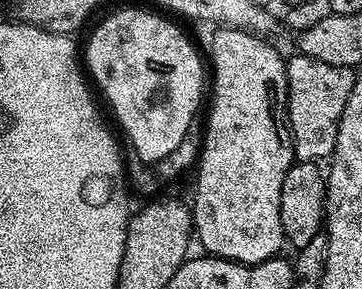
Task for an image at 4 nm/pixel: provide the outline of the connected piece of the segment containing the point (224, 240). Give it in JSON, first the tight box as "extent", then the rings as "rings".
{"extent":[192,27,296,263],"rings":[[[224,27],[213,32],[214,40],[210,43],[210,59],[208,55],[208,63],[214,66],[214,96],[209,96],[208,99],[208,107],[210,103],[210,116],[207,119],[204,119],[204,138],[202,140],[202,154],[198,156],[198,161],[196,164],[196,176],[198,175],[198,184],[194,187],[194,203],[192,202],[192,218],[194,220],[194,229],[193,234],[196,236],[197,242],[198,239],[202,242],[203,252],[209,253],[211,256],[220,258],[220,259],[231,259],[234,263],[262,263],[266,259],[273,259],[275,256],[279,254],[278,251],[281,247],[284,247],[284,236],[282,233],[282,226],[280,225],[280,189],[284,185],[284,177],[288,173],[288,169],[294,166],[296,160],[294,157],[294,146],[292,145],[292,141],[290,140],[290,129],[289,126],[282,125],[282,128],[278,128],[278,119],[280,123],[280,113],[285,112],[286,110],[286,59],[284,55],[281,55],[280,52],[277,51],[276,48],[273,47],[269,42],[271,41],[269,38],[253,35],[251,31],[247,31],[241,27]]]}

